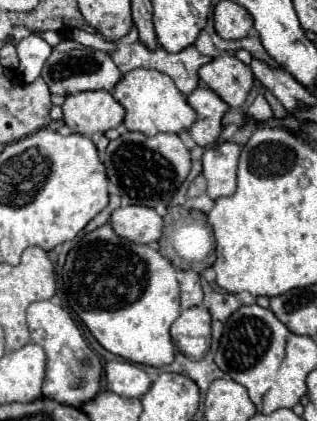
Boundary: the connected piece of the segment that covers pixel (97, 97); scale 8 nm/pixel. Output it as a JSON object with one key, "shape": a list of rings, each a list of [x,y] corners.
{"shape":[[[77,92],[65,96],[63,102],[63,120],[77,134],[97,134],[107,132],[109,128],[119,128],[125,116],[123,106],[111,96],[111,92]]]}

